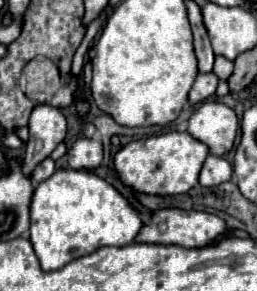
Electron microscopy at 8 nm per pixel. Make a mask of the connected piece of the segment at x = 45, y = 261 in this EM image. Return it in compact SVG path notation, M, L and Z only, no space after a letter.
M56 170L48 180L40 182L34 190L30 204L30 242L36 250L42 270L58 270L68 262L86 256L102 246L126 246L134 240L138 230L142 228L142 220L138 212L126 202L126 198L110 186L104 178L84 172L84 170Z

